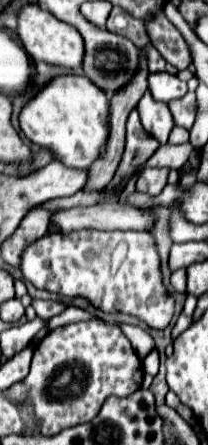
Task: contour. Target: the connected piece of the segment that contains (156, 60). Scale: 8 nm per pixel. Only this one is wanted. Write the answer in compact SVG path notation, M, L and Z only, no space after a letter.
M145 45L145 47L143 47L143 53L145 53L145 57L147 57L147 69L149 69L149 73L167 71L167 73L171 73L171 75L177 75L177 69L175 69L173 65L169 65L169 63L159 55L159 51L153 49L153 45Z

